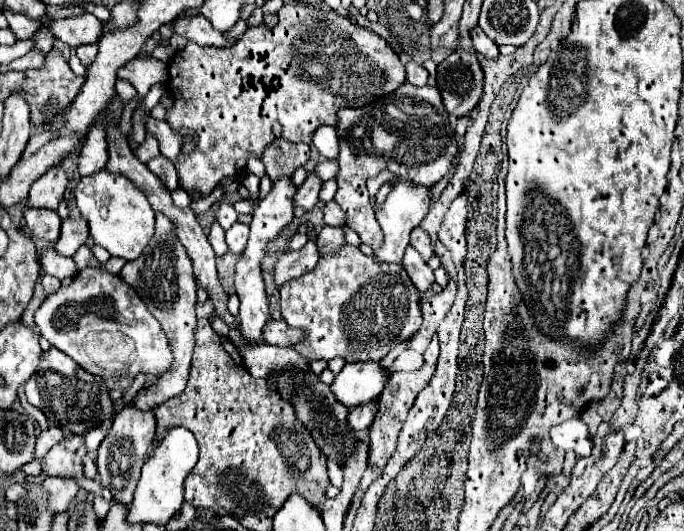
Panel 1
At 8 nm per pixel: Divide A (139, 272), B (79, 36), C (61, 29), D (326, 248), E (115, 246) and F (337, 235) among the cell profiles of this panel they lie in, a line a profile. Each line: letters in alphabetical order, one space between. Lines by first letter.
A
B C
D F
E

